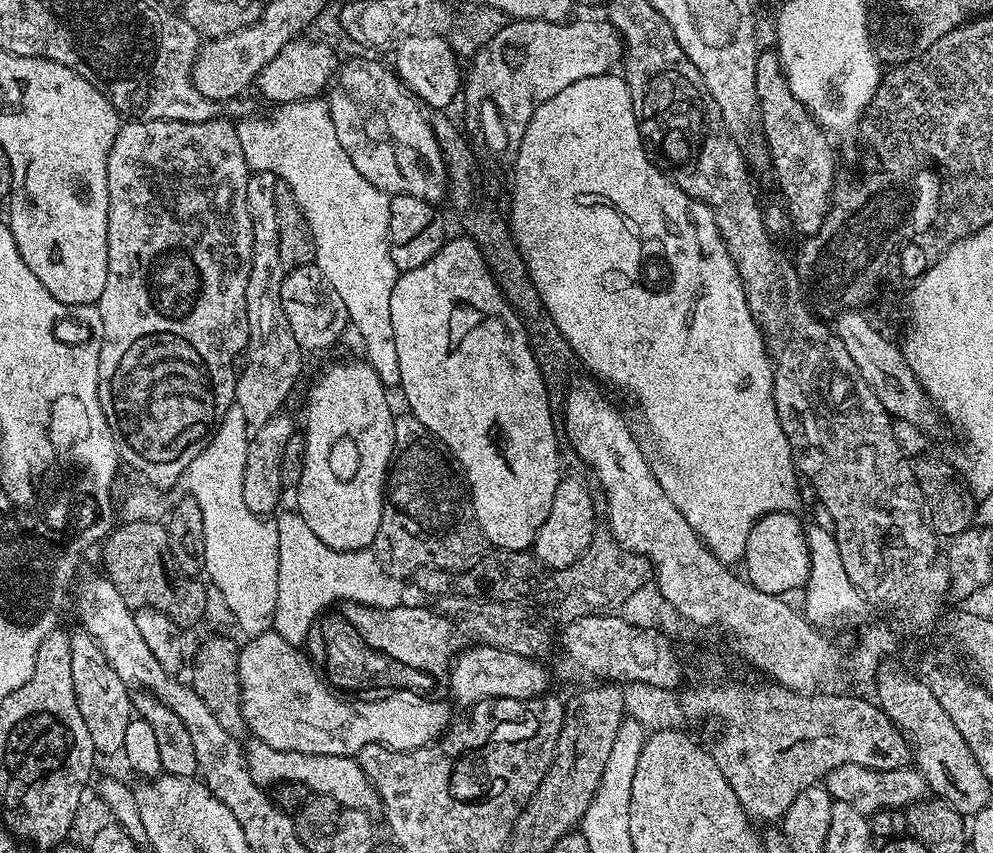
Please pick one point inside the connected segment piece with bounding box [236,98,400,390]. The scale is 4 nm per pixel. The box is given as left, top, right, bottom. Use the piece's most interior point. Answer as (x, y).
(349, 218)

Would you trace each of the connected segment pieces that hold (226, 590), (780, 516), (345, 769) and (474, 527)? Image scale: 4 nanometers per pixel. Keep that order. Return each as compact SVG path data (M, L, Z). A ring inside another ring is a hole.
M228 409L216 427L210 446L190 462L182 484L202 509L206 530L204 572L211 587L220 591L224 604L236 624L251 638L273 631L272 615L278 602L278 526L275 519L255 516L242 498L242 474L246 470L246 450L250 429L242 410Z
M770 512L761 516L753 528L750 530L750 538L746 542L746 550L742 566L746 571L746 579L748 583L754 585L758 590L762 590L766 594L774 594L775 596L784 596L797 588L803 589L811 574L811 554L808 552L807 538L805 536L805 525L800 524L799 515L791 512Z
M255 738L249 741L246 744L248 769L256 784L275 786L282 782L302 782L302 786L306 786L309 793L333 796L341 808L360 808L369 814L381 811L380 795L362 770L359 759L326 754L298 754L290 750L274 750L274 746L266 746L266 742Z
M411 414L403 415L397 415L392 421L392 462L374 555L388 573L397 578L404 578L407 572L408 575L415 574L420 568L463 572L490 548L472 509L465 477L458 471L448 449L433 436L432 431Z

